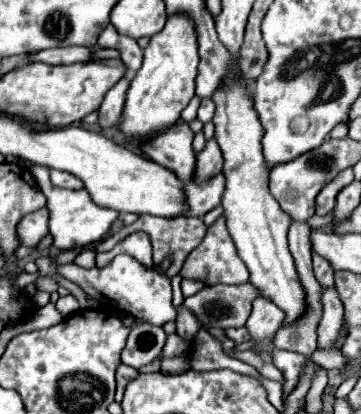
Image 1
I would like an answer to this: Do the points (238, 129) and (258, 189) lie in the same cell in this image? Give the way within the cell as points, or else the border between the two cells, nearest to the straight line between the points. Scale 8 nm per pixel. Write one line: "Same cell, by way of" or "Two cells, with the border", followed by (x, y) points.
Same cell, by way of (257, 158)

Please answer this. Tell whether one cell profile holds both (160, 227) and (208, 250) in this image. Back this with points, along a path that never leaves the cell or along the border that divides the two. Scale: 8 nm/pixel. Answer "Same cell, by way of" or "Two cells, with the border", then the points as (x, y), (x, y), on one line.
Two cells, with the border (180, 275), (184, 262), (186, 262), (190, 252), (197, 248), (202, 243), (202, 240), (204, 240), (207, 227)

